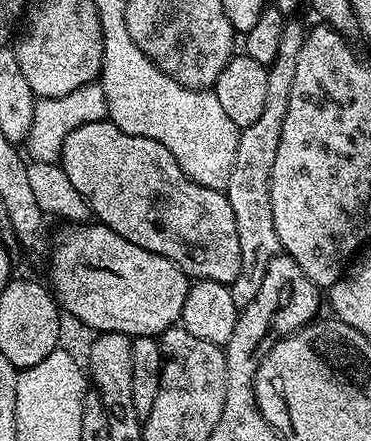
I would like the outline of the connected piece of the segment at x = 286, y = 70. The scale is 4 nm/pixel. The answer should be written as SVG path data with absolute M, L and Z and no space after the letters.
M293 20L286 21L283 37L279 40L279 52L267 66L267 97L263 112L255 124L238 133L231 180L223 191L229 197L231 212L235 212L235 228L239 236L239 276L228 283L231 300L238 310L255 300L263 285L267 264L271 264L276 254L282 253L279 232L275 232L275 216L271 216L271 168L275 168L275 152L279 152L279 136L283 136L283 120L287 116L287 104L295 81L295 64L299 64L299 52L303 52L306 33L306 27Z

